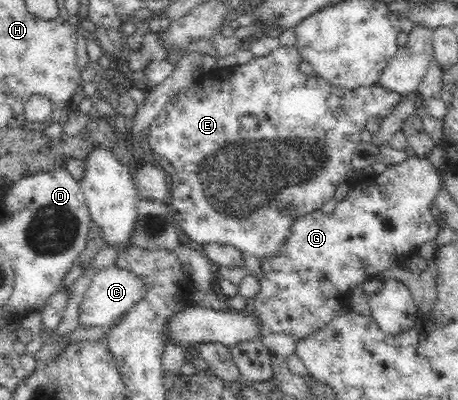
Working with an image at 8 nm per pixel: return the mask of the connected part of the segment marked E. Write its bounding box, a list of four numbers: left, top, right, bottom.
[145,45,428,260]

